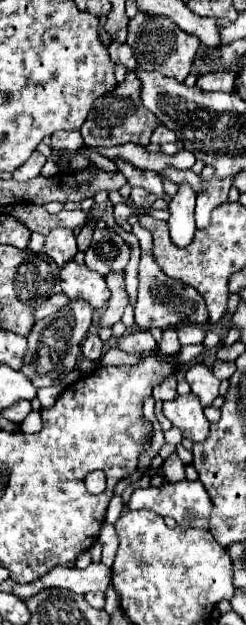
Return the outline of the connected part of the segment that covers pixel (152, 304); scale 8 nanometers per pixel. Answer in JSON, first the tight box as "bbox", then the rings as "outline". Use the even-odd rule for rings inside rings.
{"bbox":[128,216,209,329],"outline":[[[131,216],[128,223],[132,227],[132,233],[139,239],[141,245],[141,265],[139,265],[139,281],[141,281],[141,299],[135,305],[135,323],[139,329],[167,329],[167,327],[177,327],[183,323],[193,323],[193,325],[203,325],[209,319],[205,301],[201,299],[199,291],[193,287],[187,287],[181,281],[175,281],[167,277],[157,263],[153,263],[151,257],[151,235],[143,227],[139,227],[138,217]]]}

